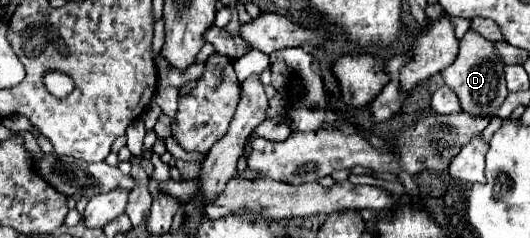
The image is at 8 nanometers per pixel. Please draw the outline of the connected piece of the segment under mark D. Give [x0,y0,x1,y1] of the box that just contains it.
[441,31,509,117]

